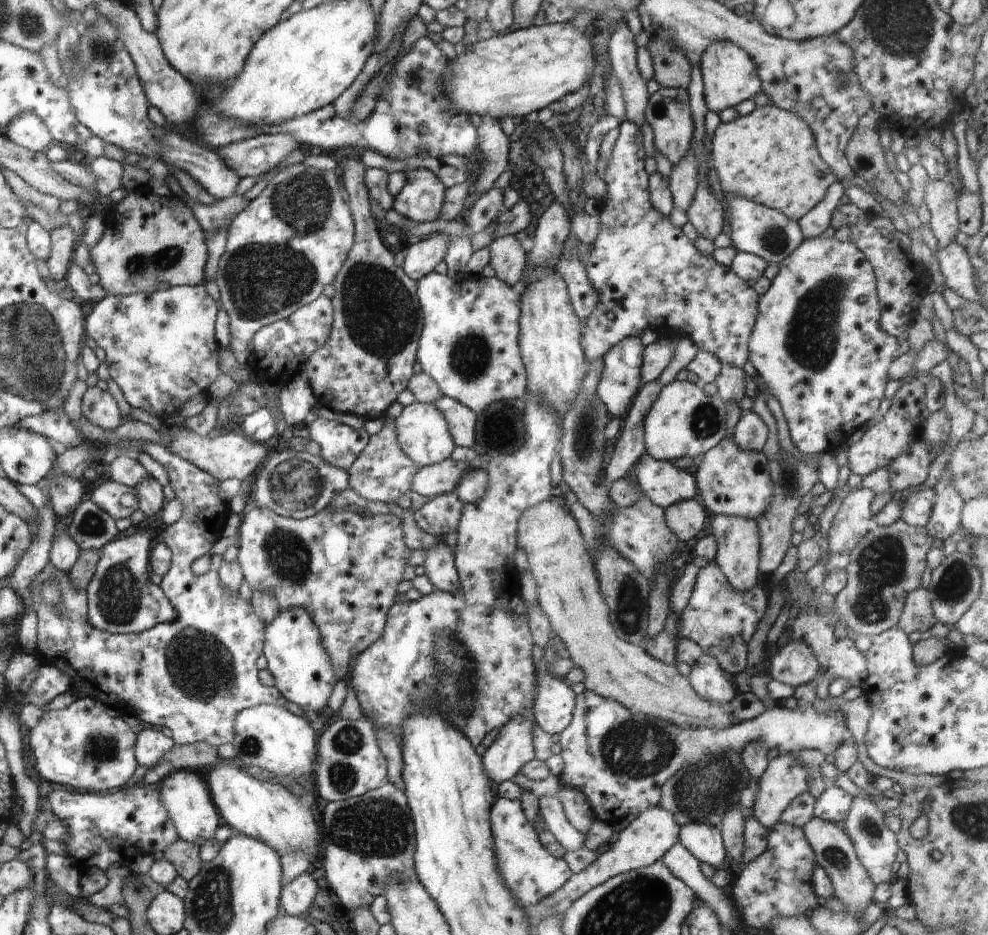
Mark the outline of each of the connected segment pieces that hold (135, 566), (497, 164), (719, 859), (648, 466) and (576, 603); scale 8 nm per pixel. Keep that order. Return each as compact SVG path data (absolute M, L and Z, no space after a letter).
M144 530L126 538L115 537L101 548L100 560L87 588L87 621L98 630L140 634L174 617L162 588L146 579L151 541Z
M481 116L480 126L477 128L478 150L488 161L488 168L480 174L478 182L470 187L466 207L469 209L490 188L494 187L498 176L508 166L509 144L511 139L504 134L501 121L492 116Z
M706 823L686 824L680 827L678 842L683 844L696 857L696 860L712 867L720 867L726 858L719 827Z
M646 451L636 462L636 480L641 493L663 509L675 502L698 497L692 469L677 468L671 461L656 460Z
M552 499L550 501L542 501L540 504L536 504L536 506L532 506L532 508L525 510L524 514L522 514L518 521L517 542L520 545L520 548L526 552L526 556L528 557L527 568L530 570L536 581L537 602L540 608L544 611L544 614L548 617L553 634L558 635L565 644L566 655L573 660L576 666L582 668L582 671L584 672L583 683L586 690L591 690L594 694L598 694L600 698L610 698L610 700L620 702L620 704L622 704L624 708L628 708L632 714L642 712L642 714L648 714L648 716L652 716L652 718L662 718L662 720L674 722L674 724L680 726L680 728L710 728L710 730L726 730L726 728L730 728L732 725L739 722L734 718L734 714L732 714L728 702L726 702L726 704L716 704L716 702L708 702L708 700L700 698L700 696L694 692L689 678L680 674L680 671L676 668L677 664L664 664L663 662L656 660L653 656L650 656L648 652L643 650L642 646L631 645L629 642L620 640L620 638L614 634L614 630L612 630L612 626L610 626L610 623L608 622L608 607L602 598L602 592L600 592L600 585L598 584L598 575L595 570L593 556L589 554L586 544L584 544L584 538L580 532L578 522L576 522L576 518L572 516L566 503L562 500L559 501Z

